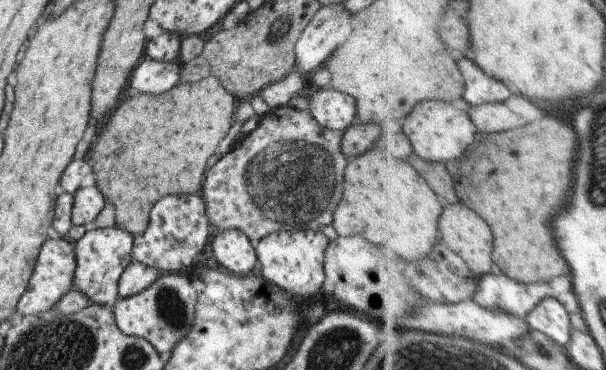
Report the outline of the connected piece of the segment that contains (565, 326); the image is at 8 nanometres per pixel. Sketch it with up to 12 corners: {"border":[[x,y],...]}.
{"border":[[545,299],[525,319],[559,345],[572,339],[569,313]]}

